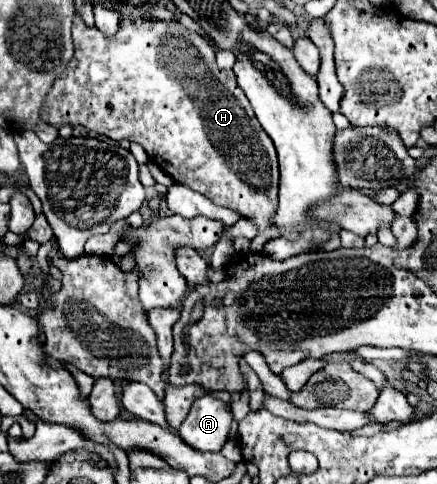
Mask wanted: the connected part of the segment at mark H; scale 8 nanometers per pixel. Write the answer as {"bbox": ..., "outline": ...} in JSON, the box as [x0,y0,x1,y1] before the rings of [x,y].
{"bbox":[43,16,279,234],"outline":[[[77,16],[73,22],[73,44],[73,60],[47,94],[43,118],[49,124],[55,128],[81,124],[117,142],[123,138],[139,142],[149,158],[177,184],[201,192],[217,206],[239,212],[255,224],[259,234],[275,224],[273,216],[277,212],[279,188],[275,146],[271,138],[265,136],[263,128],[259,128],[259,122],[249,108],[249,100],[237,84],[235,72],[217,68],[215,52],[203,36],[187,30],[175,20],[141,20],[125,16],[117,36],[109,38],[97,28],[87,28]]]}

